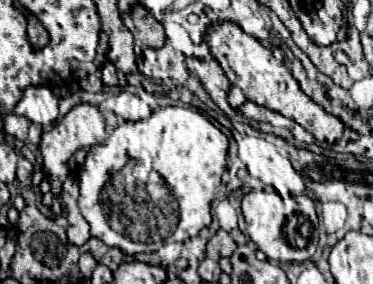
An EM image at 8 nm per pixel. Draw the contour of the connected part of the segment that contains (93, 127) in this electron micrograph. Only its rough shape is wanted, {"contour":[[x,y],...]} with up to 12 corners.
{"contour":[[80,103],[42,135],[52,213],[66,219],[68,159],[106,139],[98,107]]}

